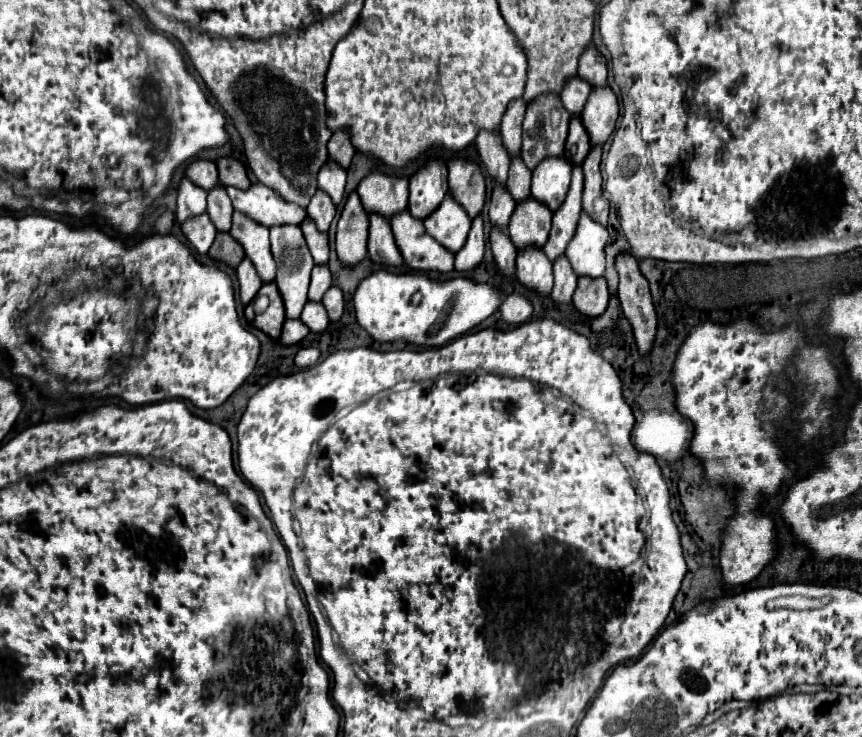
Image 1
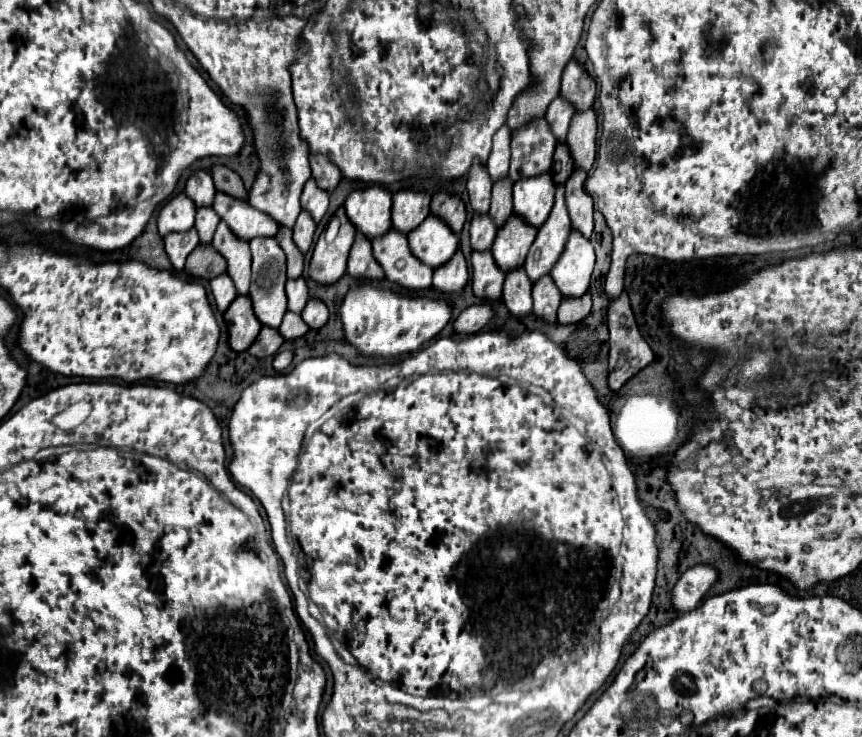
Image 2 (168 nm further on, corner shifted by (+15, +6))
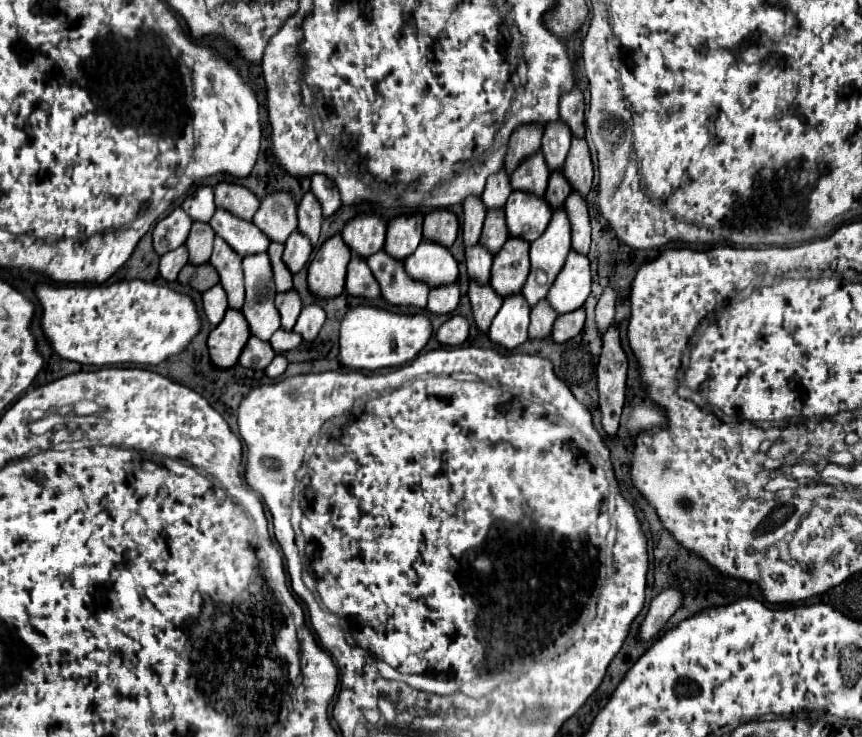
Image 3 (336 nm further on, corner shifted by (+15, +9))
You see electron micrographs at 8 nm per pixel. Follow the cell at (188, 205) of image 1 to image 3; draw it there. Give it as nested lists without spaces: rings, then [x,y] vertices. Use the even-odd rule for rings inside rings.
[[[181,207],[171,211],[167,219],[161,219],[153,229],[153,249],[161,257],[177,247],[181,247],[189,235],[193,221]]]

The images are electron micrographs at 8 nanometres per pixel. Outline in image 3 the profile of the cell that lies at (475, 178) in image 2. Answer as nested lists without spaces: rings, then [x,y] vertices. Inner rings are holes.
[[[467,197],[463,203],[463,245],[471,247],[479,241],[485,221],[485,207],[481,207],[479,197]]]

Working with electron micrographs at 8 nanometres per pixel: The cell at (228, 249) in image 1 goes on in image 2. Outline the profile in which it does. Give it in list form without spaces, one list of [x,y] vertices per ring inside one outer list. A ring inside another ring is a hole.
[[[199,244],[187,258],[185,270],[197,278],[215,278],[227,270],[225,258],[213,248],[213,244]]]

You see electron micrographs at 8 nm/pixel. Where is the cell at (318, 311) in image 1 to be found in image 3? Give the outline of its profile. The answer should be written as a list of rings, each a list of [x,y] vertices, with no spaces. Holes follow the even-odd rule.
[[[275,331],[275,335],[269,339],[269,343],[271,343],[271,347],[273,347],[273,351],[277,353],[277,355],[281,355],[281,353],[287,353],[287,351],[291,351],[291,349],[297,349],[299,347],[299,343],[301,343],[301,335],[297,335],[297,333],[293,333],[293,331]]]

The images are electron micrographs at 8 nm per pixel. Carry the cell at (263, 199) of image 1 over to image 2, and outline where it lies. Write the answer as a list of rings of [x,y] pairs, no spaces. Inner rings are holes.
[[[217,192],[213,208],[221,216],[221,220],[225,220],[229,228],[243,240],[251,240],[257,234],[277,234],[279,230],[279,224],[273,216],[253,208],[247,200]]]

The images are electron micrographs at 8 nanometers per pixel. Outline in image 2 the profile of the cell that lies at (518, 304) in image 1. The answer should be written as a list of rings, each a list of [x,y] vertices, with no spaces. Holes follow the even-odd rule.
[[[489,304],[469,306],[455,320],[455,336],[457,338],[463,338],[463,336],[469,336],[469,334],[481,332],[483,326],[487,326],[493,316],[495,316],[495,312],[493,312],[493,308]]]

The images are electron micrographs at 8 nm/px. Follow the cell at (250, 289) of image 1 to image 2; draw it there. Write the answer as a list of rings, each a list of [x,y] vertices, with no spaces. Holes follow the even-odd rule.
[[[223,272],[223,274],[219,274],[217,278],[211,280],[211,292],[213,292],[215,302],[217,302],[217,308],[221,312],[225,312],[227,306],[237,298],[237,288],[235,288],[235,284],[229,278],[227,272]]]

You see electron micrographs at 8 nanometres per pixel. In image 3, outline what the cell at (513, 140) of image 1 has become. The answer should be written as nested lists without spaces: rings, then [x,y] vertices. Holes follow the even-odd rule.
[[[505,169],[497,175],[491,175],[489,181],[487,181],[487,187],[481,195],[481,201],[485,205],[487,211],[493,211],[493,209],[503,209],[505,207],[505,201],[507,197],[511,195],[511,185],[509,185],[509,179],[505,175]]]

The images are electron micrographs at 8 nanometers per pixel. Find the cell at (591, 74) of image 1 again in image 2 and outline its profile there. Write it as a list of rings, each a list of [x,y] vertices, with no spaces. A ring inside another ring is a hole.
[[[571,58],[563,70],[561,96],[573,102],[575,110],[585,110],[593,104],[595,80],[585,72],[585,68],[575,58]]]

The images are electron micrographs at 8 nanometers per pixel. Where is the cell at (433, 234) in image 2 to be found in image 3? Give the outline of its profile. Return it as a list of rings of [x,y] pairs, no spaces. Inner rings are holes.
[[[425,243],[405,259],[405,271],[411,279],[417,279],[429,289],[451,285],[457,281],[457,263],[447,247],[437,247],[437,243]]]

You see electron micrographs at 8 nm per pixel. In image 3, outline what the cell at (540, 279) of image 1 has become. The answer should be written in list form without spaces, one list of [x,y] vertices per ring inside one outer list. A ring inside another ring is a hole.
[[[519,293],[505,297],[503,307],[495,315],[487,335],[495,345],[503,349],[515,349],[529,339],[527,327],[529,327],[529,305],[525,303],[525,297]]]

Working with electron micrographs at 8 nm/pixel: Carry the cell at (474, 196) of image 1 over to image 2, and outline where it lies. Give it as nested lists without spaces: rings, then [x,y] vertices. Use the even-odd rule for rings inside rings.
[[[449,192],[433,194],[431,212],[437,214],[439,218],[443,218],[455,234],[461,232],[461,228],[465,224],[465,204],[463,204],[461,196],[449,194]]]

